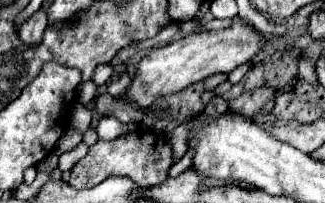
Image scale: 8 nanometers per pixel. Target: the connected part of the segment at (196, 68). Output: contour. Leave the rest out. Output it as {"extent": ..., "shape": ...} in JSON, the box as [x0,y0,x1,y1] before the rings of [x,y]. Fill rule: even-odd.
{"extent":[124,16,264,108],"shape":[[[236,16],[232,26],[224,28],[224,30],[206,30],[200,34],[190,34],[184,36],[160,50],[152,50],[150,54],[146,54],[138,68],[136,68],[136,76],[132,80],[132,86],[128,88],[128,92],[124,94],[126,100],[134,100],[138,104],[138,108],[146,108],[154,102],[156,96],[164,96],[164,94],[172,94],[178,92],[198,80],[204,80],[212,74],[218,72],[232,72],[236,66],[246,64],[248,60],[252,60],[264,44],[264,34],[260,34],[248,20]]]}

